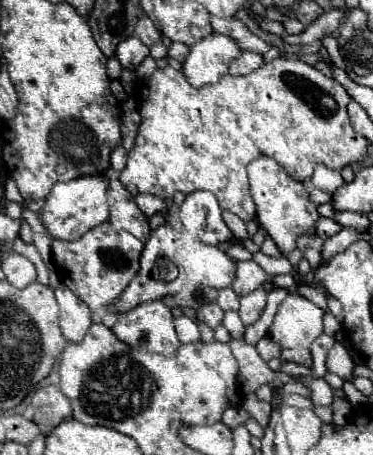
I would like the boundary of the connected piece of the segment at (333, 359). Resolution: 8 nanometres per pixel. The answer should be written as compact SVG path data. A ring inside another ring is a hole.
M337 343L329 351L325 363L327 363L327 371L329 373L339 375L343 381L353 381L353 369L355 369L355 365L353 365L353 359L349 357L349 353L347 353L347 349L343 345Z

